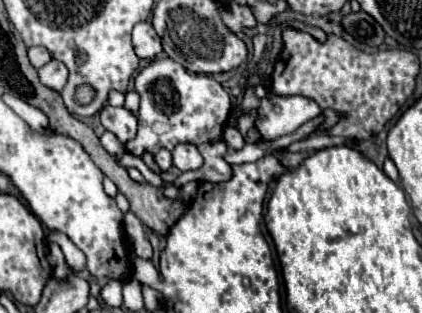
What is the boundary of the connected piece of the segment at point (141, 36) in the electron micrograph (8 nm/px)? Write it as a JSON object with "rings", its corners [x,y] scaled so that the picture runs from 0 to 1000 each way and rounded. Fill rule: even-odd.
{"rings":[[[334,67],[315,86],[315,150],[334,188],[363,188],[386,163],[377,112],[353,67]]]}

